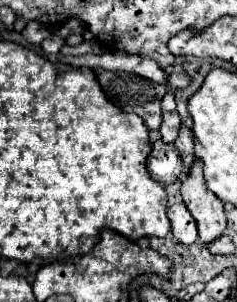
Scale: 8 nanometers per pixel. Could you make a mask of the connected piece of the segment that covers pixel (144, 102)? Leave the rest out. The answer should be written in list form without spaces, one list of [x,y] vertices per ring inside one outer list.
[[[99,67],[93,69],[107,99],[125,113],[139,115],[149,129],[159,129],[161,99],[167,89],[159,83],[143,79],[133,73],[113,73]]]

